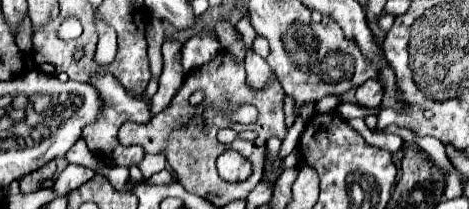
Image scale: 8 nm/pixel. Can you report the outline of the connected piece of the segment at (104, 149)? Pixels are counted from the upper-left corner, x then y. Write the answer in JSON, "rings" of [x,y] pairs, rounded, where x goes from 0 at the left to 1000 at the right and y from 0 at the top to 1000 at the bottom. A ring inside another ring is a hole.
{"rings":[[[194,349],[190,359],[190,407],[198,407],[211,445],[215,445],[215,483],[224,483],[224,522],[215,522],[215,560],[207,560],[207,579],[198,598],[186,598],[181,627],[173,636],[173,656],[186,675],[186,703],[198,732],[220,742],[220,761],[241,770],[249,789],[262,799],[279,799],[279,789],[296,789],[296,770],[305,761],[305,713],[301,703],[262,703],[249,675],[249,617],[271,589],[271,579],[288,579],[288,589],[313,589],[318,579],[318,512],[305,474],[292,474],[284,455],[275,455],[254,388],[232,359],[232,349]]]}

